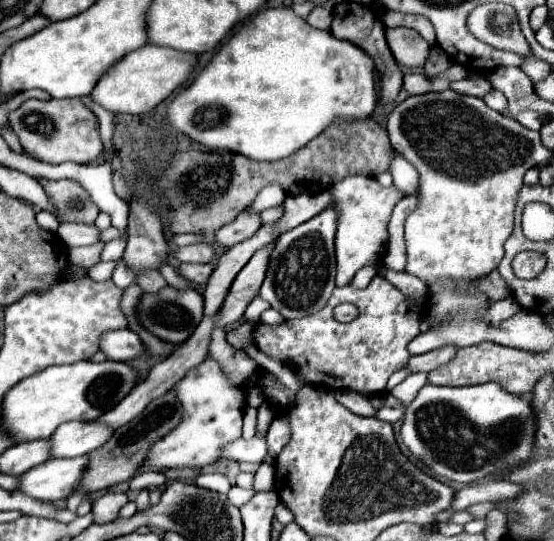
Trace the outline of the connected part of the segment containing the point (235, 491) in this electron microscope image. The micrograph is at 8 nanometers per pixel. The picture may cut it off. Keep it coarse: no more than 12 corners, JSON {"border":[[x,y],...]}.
{"border":[[232,486],[228,498],[234,506],[252,498],[254,490]]}

